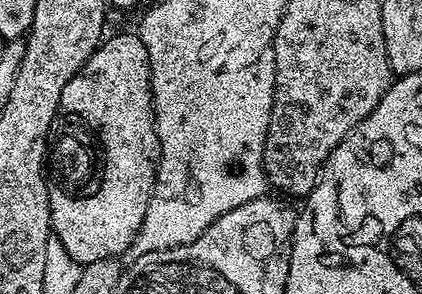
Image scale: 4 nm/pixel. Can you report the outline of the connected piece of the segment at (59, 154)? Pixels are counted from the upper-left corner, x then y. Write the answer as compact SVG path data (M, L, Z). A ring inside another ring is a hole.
M139 33L116 34L113 38L111 36L105 37L101 41L100 47L90 56L90 60L86 60L83 73L79 75L78 80L73 80L68 83L66 88L62 88L60 108L54 123L54 134L57 134L60 139L57 142L55 139L54 145L51 147L50 166L58 166L60 172L66 172L66 180L64 180L66 184L62 184L62 180L58 180L58 184L48 184L48 203L50 204L50 212L52 213L53 235L60 239L64 248L66 248L74 260L85 264L96 260L106 260L107 258L119 259L123 256L122 254L125 253L127 255L131 251L134 236L138 232L138 228L142 228L142 220L146 216L146 208L152 199L156 169L160 166L161 157L160 141L158 140L158 132L156 131L156 117L154 116L154 108L152 107L150 64L146 56L146 44L142 44Z

